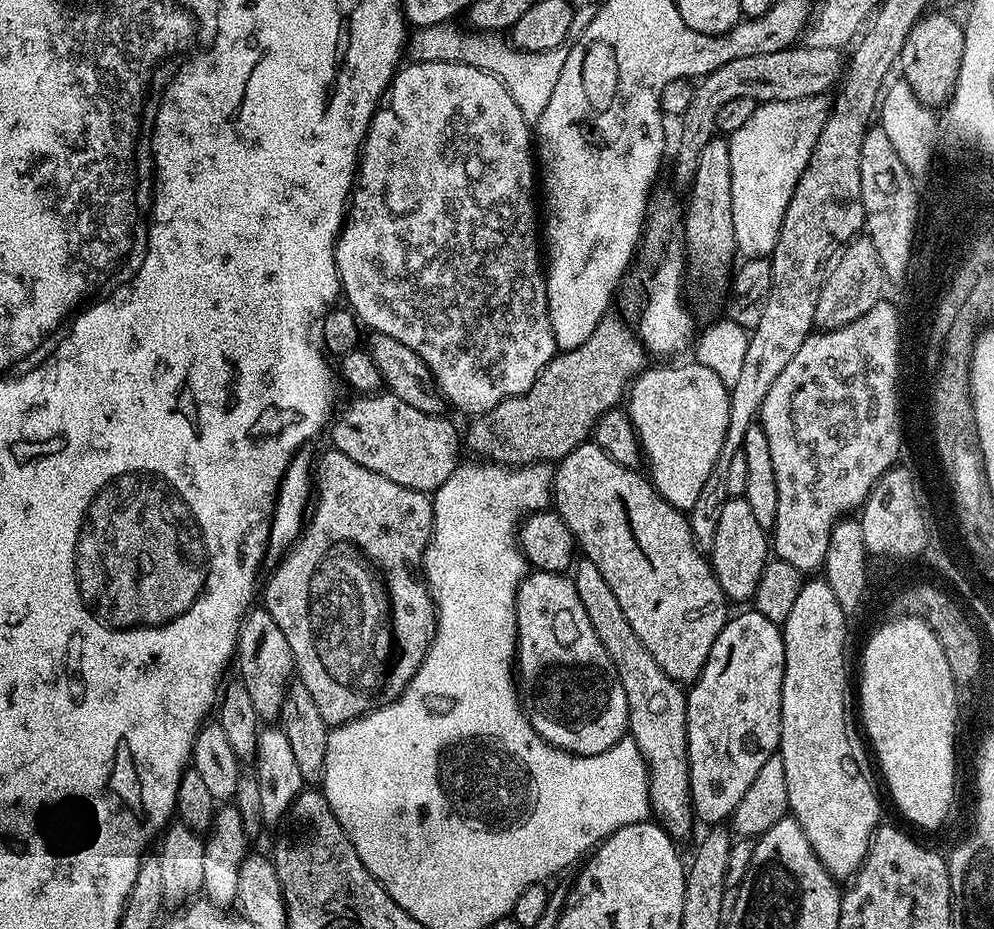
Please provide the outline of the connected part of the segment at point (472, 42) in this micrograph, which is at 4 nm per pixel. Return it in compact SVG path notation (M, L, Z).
M456 22L416 28L406 41L407 59L413 64L454 62L486 70L503 82L510 98L518 102L518 110L522 110L524 117L529 122L535 122L542 114L542 110L546 110L546 102L550 102L550 94L554 94L554 86L557 85L558 77L562 74L562 66L566 66L568 48L561 46L541 52L524 52L505 39L499 31L464 28L459 28Z

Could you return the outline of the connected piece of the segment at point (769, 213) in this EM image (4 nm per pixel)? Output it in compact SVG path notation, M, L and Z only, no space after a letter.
M824 94L808 96L802 100L757 103L750 118L727 137L730 152L731 213L744 216L744 220L733 220L734 242L741 257L771 257L786 219L786 210L790 206L790 200L794 198L795 188L803 172L807 170L815 143L818 142L823 124L827 122L829 109L829 97Z

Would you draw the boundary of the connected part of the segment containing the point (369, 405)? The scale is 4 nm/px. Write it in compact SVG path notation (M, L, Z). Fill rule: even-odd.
M391 394L361 395L356 399L360 400L354 401L345 410L344 420L337 419L330 428L333 442L349 460L390 478L392 482L398 482L400 486L425 494L435 494L446 480L453 476L461 459L459 458L460 440L462 444L462 436L456 433L454 425L447 424L440 416L422 414L422 410L414 410L414 406L406 406L402 398Z

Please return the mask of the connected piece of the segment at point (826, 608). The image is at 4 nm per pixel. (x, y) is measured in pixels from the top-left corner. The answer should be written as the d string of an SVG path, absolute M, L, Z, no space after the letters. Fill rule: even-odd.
M809 579L798 602L794 602L794 610L790 610L790 618L782 625L786 662L778 749L786 770L788 811L798 826L802 826L802 834L806 834L820 865L837 882L851 881L859 872L868 856L872 833L881 823L880 800L871 782L860 773L860 764L852 753L852 740L848 737L848 716L844 713L844 620L846 613L838 606L838 598L834 598L828 581Z

